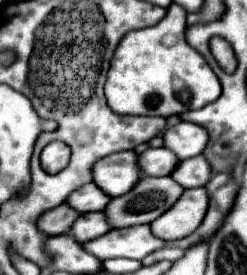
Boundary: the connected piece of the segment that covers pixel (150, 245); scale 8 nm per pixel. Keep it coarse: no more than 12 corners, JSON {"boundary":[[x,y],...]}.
{"boundary":[[149,225],[113,229],[85,249],[97,259],[143,259],[165,247]]}

